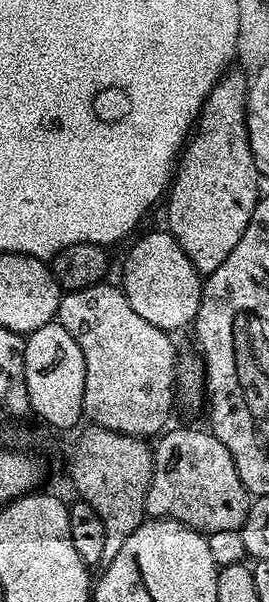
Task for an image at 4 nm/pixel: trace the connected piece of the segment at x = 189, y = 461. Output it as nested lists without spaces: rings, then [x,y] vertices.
[[[170,428],[157,442],[158,446],[153,447],[154,471],[147,490],[145,513],[151,519],[171,518],[204,535],[241,530],[252,495],[236,472],[232,452],[206,428]]]

